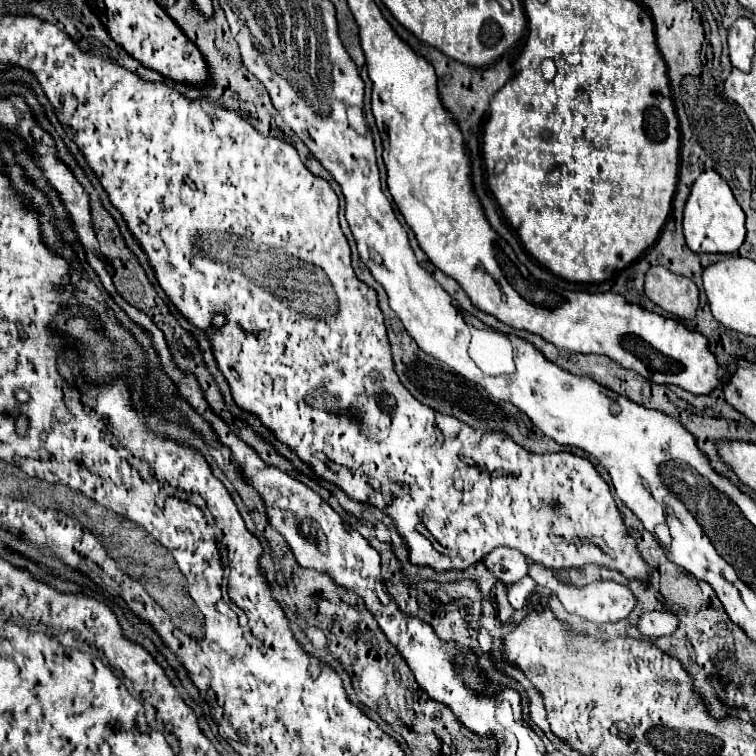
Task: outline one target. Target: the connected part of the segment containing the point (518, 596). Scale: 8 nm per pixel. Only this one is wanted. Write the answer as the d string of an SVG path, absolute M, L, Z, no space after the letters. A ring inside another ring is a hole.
M520 579L508 585L508 601L514 609L524 609L524 603L532 593L532 585L534 585L532 579Z

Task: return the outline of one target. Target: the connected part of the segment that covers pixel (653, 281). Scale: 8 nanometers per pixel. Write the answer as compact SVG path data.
M662 265L648 269L644 293L650 301L680 319L692 319L698 307L698 287L688 277L676 275Z

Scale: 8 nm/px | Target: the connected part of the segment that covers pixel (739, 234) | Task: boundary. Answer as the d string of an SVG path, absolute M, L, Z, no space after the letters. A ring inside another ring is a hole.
M704 171L692 185L690 197L684 205L684 237L686 245L694 253L734 253L746 237L744 211L736 203L728 183L714 171Z

